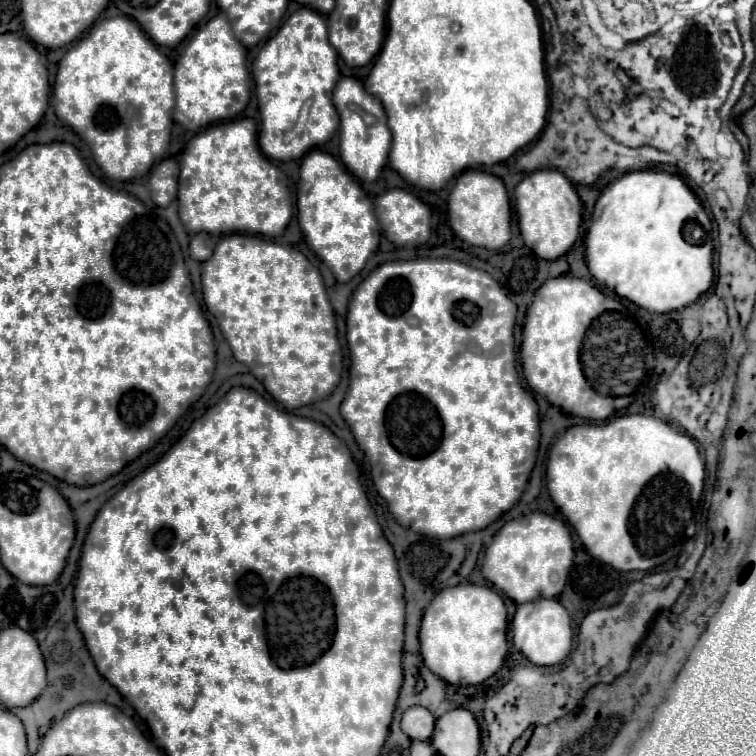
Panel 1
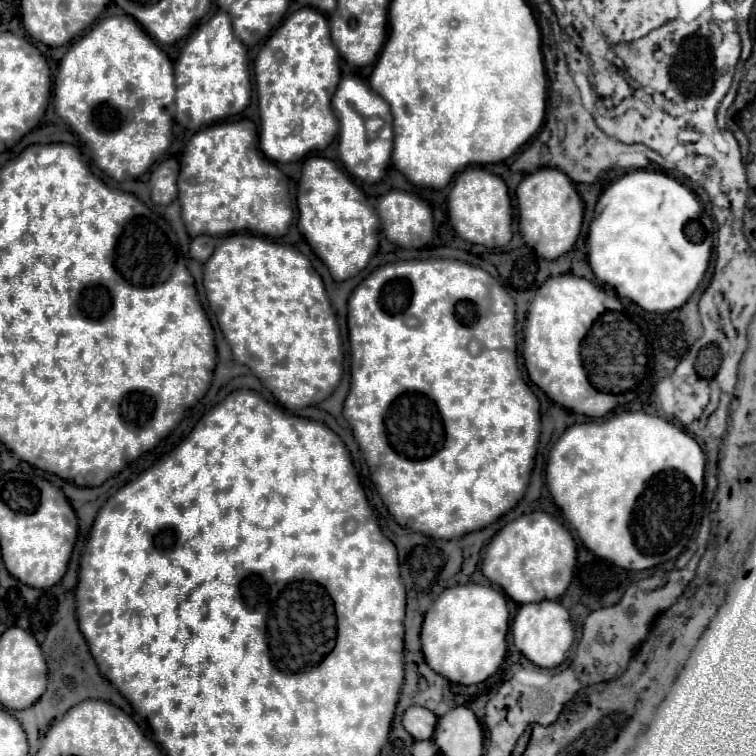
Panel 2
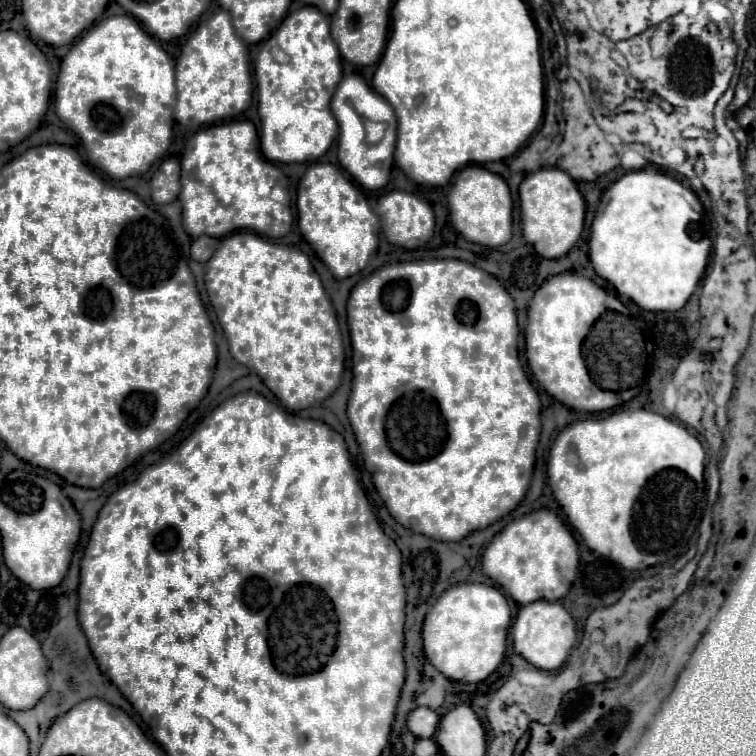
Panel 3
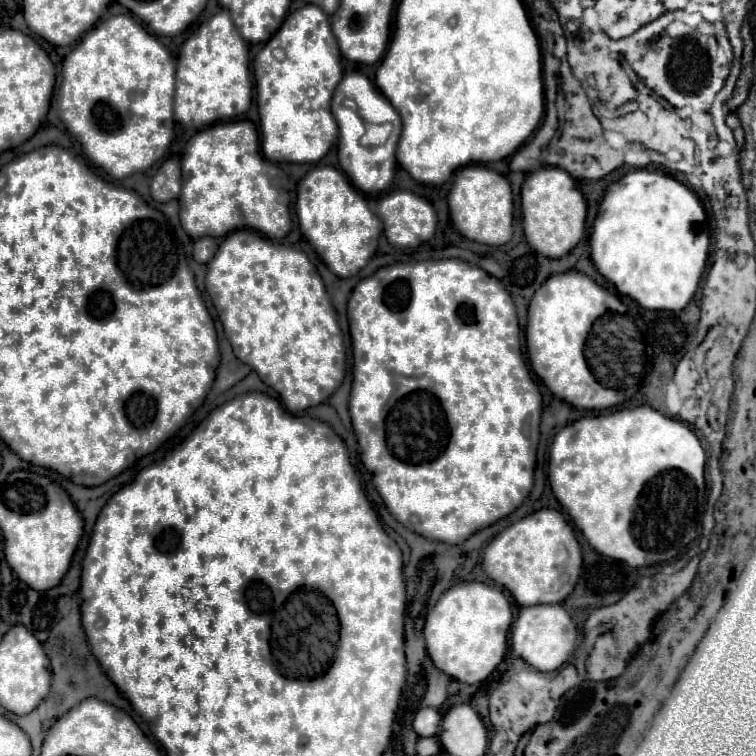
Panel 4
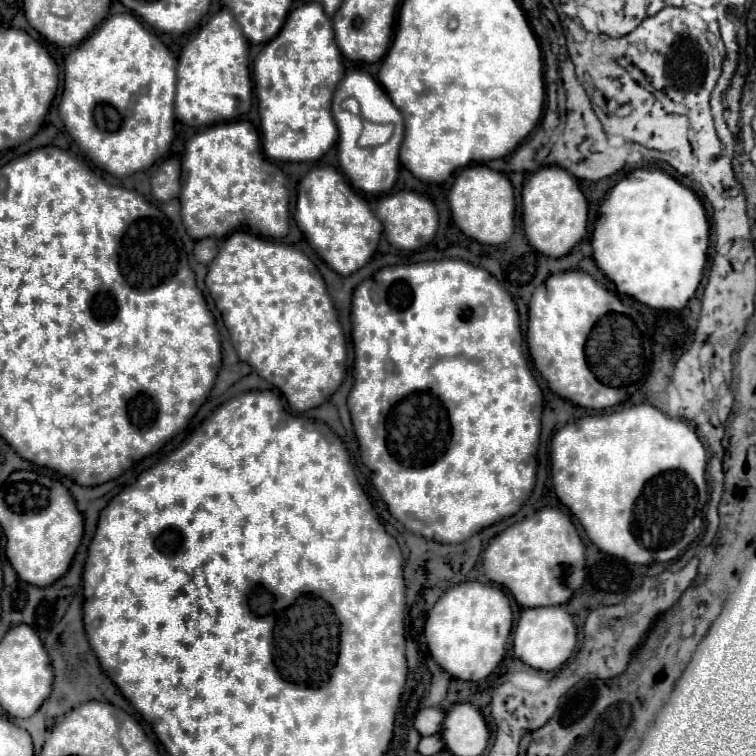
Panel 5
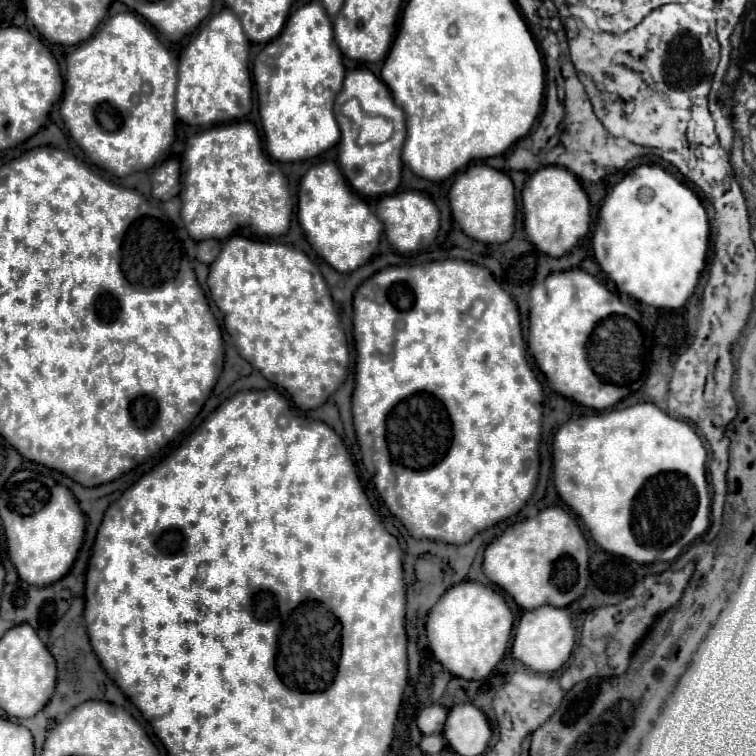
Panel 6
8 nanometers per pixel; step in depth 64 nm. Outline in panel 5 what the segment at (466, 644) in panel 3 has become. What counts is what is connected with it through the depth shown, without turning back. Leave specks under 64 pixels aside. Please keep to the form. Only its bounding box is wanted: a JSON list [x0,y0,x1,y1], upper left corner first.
[424,582,513,682]

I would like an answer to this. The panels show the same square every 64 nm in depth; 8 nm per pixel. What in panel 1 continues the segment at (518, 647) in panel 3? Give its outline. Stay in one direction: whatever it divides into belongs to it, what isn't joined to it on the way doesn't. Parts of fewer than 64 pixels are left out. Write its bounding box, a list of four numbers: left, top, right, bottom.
[512,598,572,666]

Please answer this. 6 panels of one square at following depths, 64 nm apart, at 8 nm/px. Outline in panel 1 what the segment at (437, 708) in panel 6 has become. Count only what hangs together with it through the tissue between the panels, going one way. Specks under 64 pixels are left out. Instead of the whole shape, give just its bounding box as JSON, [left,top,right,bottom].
[402,708,436,740]

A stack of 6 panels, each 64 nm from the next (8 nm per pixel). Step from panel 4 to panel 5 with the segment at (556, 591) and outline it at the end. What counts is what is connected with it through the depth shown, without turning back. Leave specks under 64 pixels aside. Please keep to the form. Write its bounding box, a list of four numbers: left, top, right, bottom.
[482,508,584,608]

